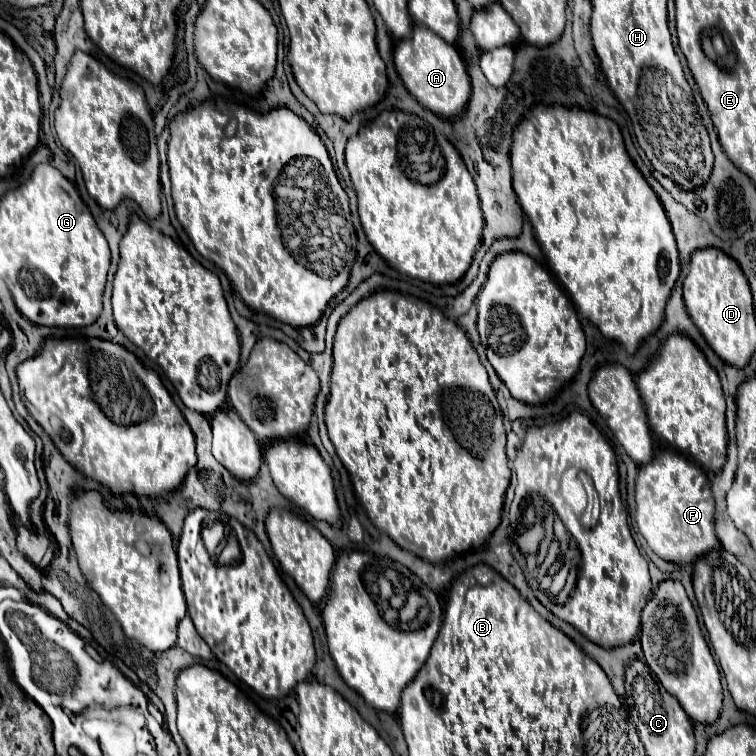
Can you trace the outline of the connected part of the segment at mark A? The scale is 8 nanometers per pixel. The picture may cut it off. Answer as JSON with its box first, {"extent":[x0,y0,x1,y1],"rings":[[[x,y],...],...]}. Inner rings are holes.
{"extent":[394,25,470,119],"rings":[[[414,25],[412,37],[396,43],[394,63],[406,89],[422,107],[430,109],[432,113],[444,119],[454,119],[464,113],[470,99],[470,77],[454,45],[448,45],[434,31]]]}

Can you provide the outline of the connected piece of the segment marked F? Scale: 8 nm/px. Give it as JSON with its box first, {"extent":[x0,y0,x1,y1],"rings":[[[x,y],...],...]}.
{"extent":[636,453,718,565],"rings":[[[664,453],[644,465],[636,477],[636,525],[648,547],[664,561],[690,565],[712,551],[718,545],[714,531],[714,499],[710,495],[710,485],[702,469],[678,453]]]}

